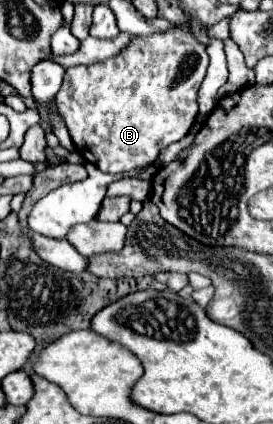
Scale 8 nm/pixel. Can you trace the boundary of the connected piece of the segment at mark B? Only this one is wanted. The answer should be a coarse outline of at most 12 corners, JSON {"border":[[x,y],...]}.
{"border":[[191,28],[65,72],[57,112],[107,174],[187,136],[209,56]]}

